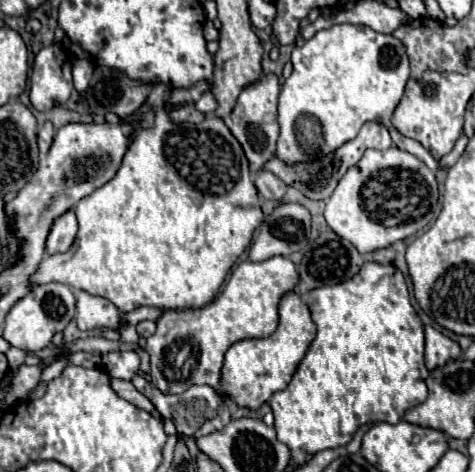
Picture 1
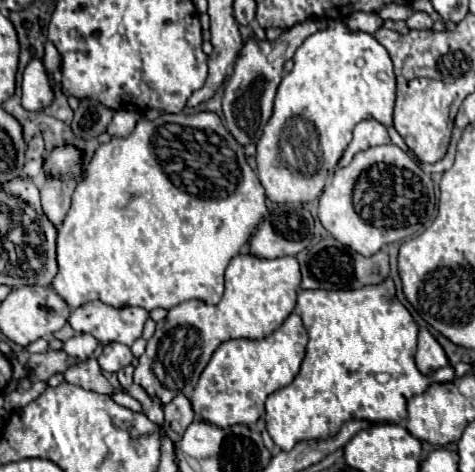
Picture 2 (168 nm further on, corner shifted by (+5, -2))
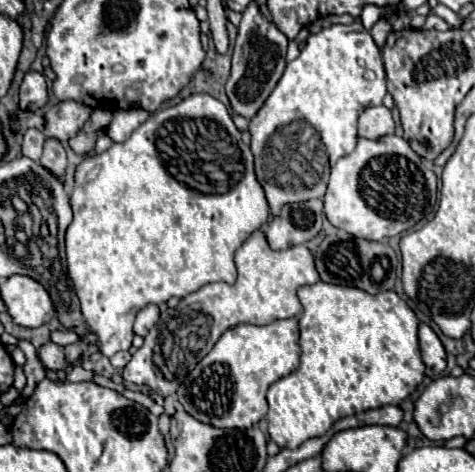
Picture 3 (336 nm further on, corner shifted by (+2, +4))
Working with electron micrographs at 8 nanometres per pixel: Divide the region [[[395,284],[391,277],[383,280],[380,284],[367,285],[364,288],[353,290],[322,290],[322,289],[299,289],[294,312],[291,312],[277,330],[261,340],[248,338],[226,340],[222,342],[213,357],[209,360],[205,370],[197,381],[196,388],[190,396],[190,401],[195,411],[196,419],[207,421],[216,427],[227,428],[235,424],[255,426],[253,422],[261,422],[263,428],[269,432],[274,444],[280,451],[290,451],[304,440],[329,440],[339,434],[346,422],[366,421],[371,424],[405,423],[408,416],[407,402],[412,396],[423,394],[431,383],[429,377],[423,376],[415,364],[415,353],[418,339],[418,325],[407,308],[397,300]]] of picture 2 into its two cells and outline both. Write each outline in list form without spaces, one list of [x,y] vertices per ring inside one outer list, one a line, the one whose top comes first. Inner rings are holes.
[[[391,277],[383,280],[380,284],[367,285],[364,288],[353,290],[322,290],[322,289],[299,289],[294,311],[301,315],[304,328],[309,337],[309,341],[306,347],[306,354],[303,357],[303,363],[300,366],[299,373],[295,376],[295,379],[291,381],[291,384],[273,392],[265,400],[265,411],[262,418],[263,428],[269,432],[270,438],[272,438],[274,444],[278,446],[280,451],[290,451],[292,448],[304,440],[329,440],[339,434],[341,428],[346,422],[350,421],[366,421],[371,424],[391,423],[400,424],[405,423],[408,416],[407,402],[412,396],[418,396],[423,394],[427,390],[431,383],[429,377],[423,376],[417,365],[415,364],[415,353],[418,339],[418,325],[415,323],[414,318],[407,308],[399,300],[397,300],[395,292],[395,284]]]
[[[291,312],[277,330],[261,340],[248,338],[226,340],[222,342],[213,357],[209,360],[205,370],[197,381],[196,388],[190,396],[190,401],[195,411],[196,419],[207,421],[216,427],[227,428],[235,424],[255,426],[253,422],[261,422],[265,411],[265,400],[268,396],[291,384],[299,373],[306,347],[309,341],[306,328],[300,314]]]

